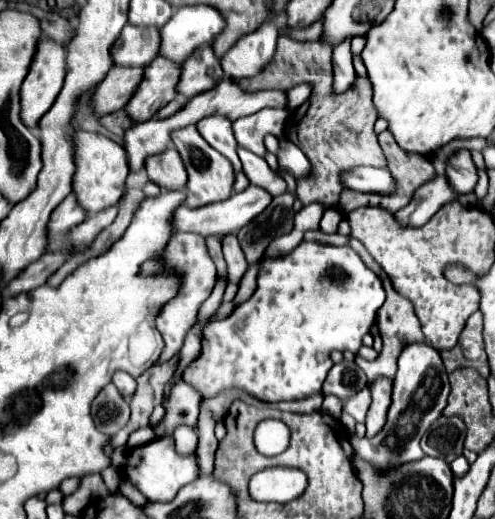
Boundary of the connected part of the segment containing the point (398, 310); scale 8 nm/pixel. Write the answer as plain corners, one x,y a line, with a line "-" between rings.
351,239
349,245
359,253
359,257
367,263
367,267
377,273
377,277
379,277
381,283
383,283
383,289
387,291
387,299
385,299
385,303
381,305
381,309
377,311
377,327
379,327
379,333
381,333
381,339
383,339
383,351
381,351
381,355
378,355
375,361
365,361
365,365
359,365
359,367
363,369
363,373
367,375
367,387
371,387
371,383
373,383
375,379
379,379
381,375
393,380
397,371
397,357
399,357
401,351
403,351
403,347
409,345
409,343
415,343
415,341
425,341
425,337
423,337
423,333
421,333
421,325
419,325
419,319
417,319
417,315
415,315
413,303
411,303
407,297
399,295
399,293
393,289
387,273
375,263
375,259
369,255
369,251
363,247
361,241

